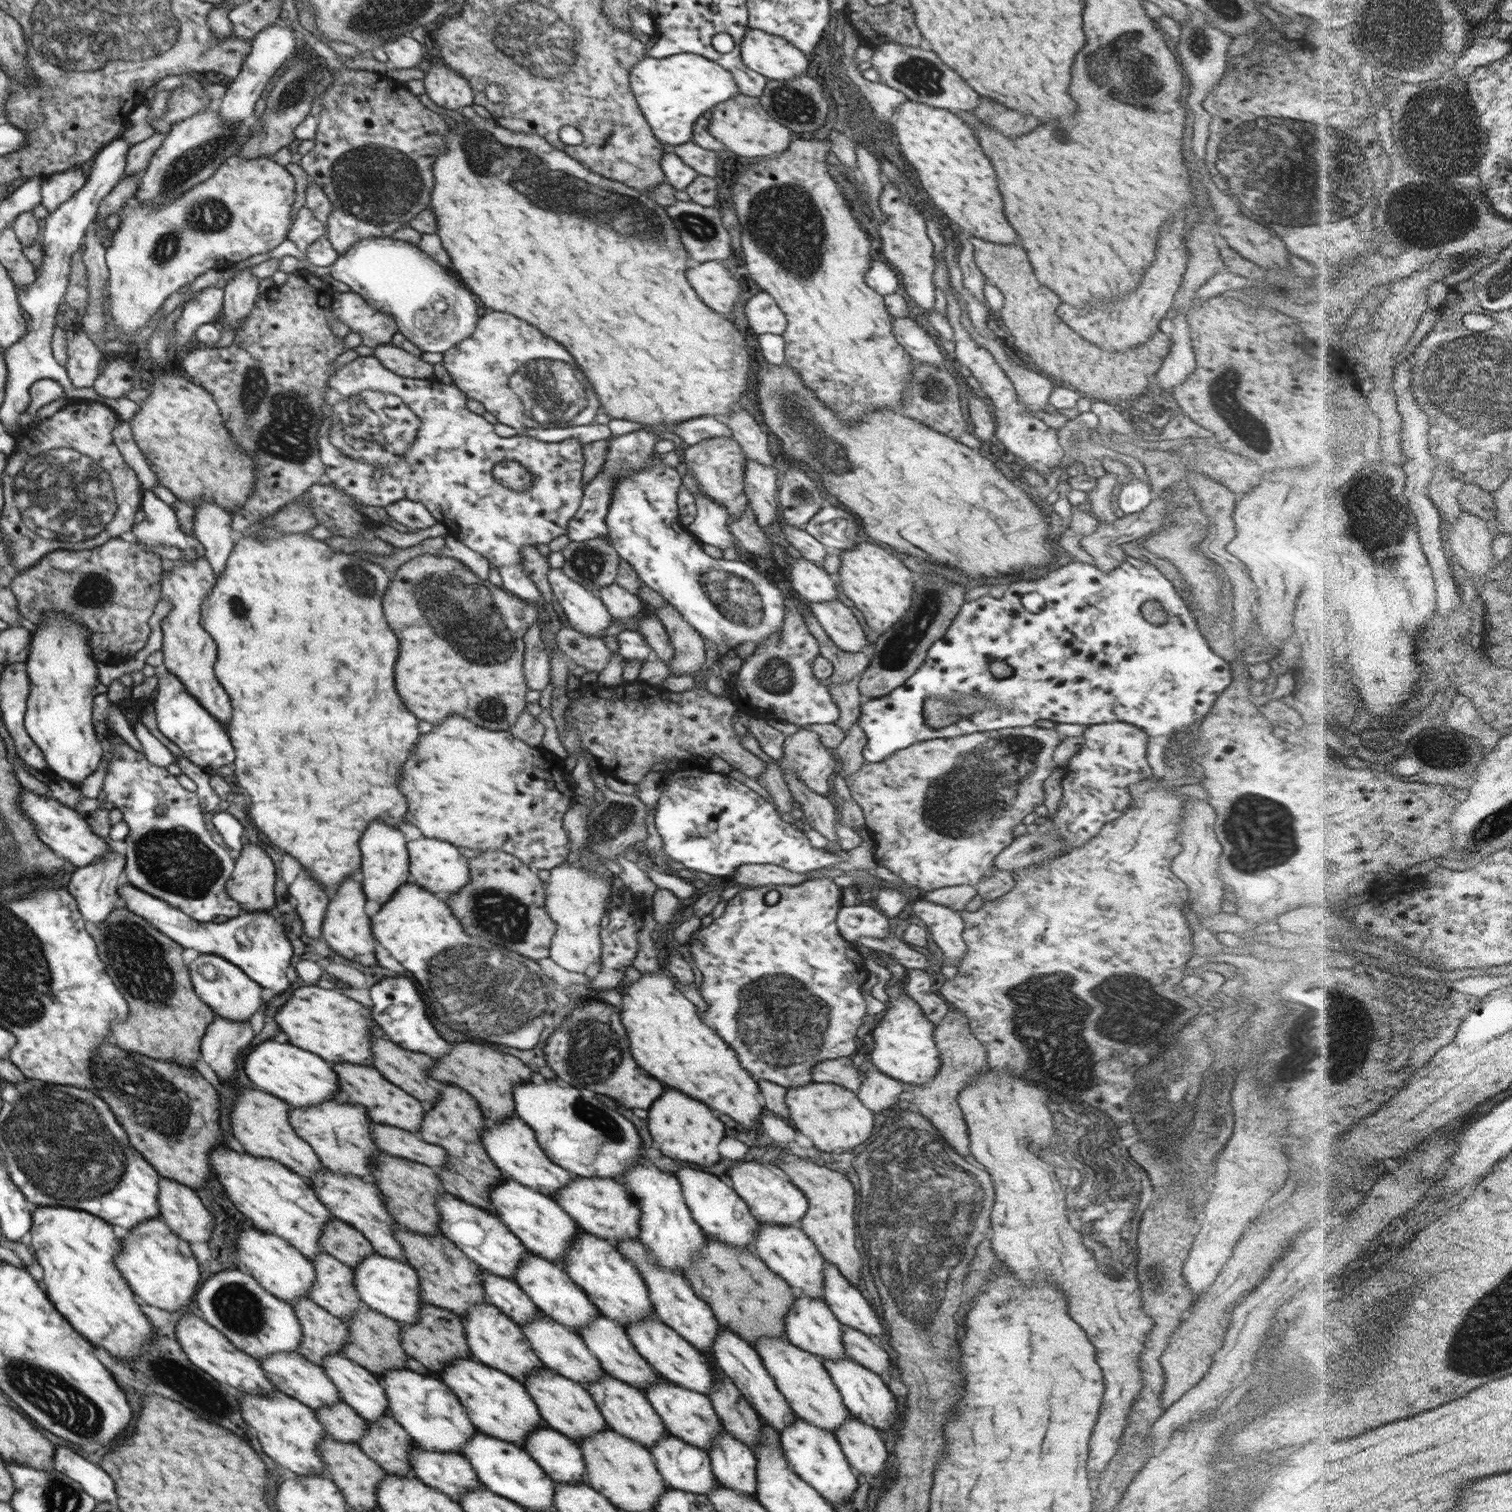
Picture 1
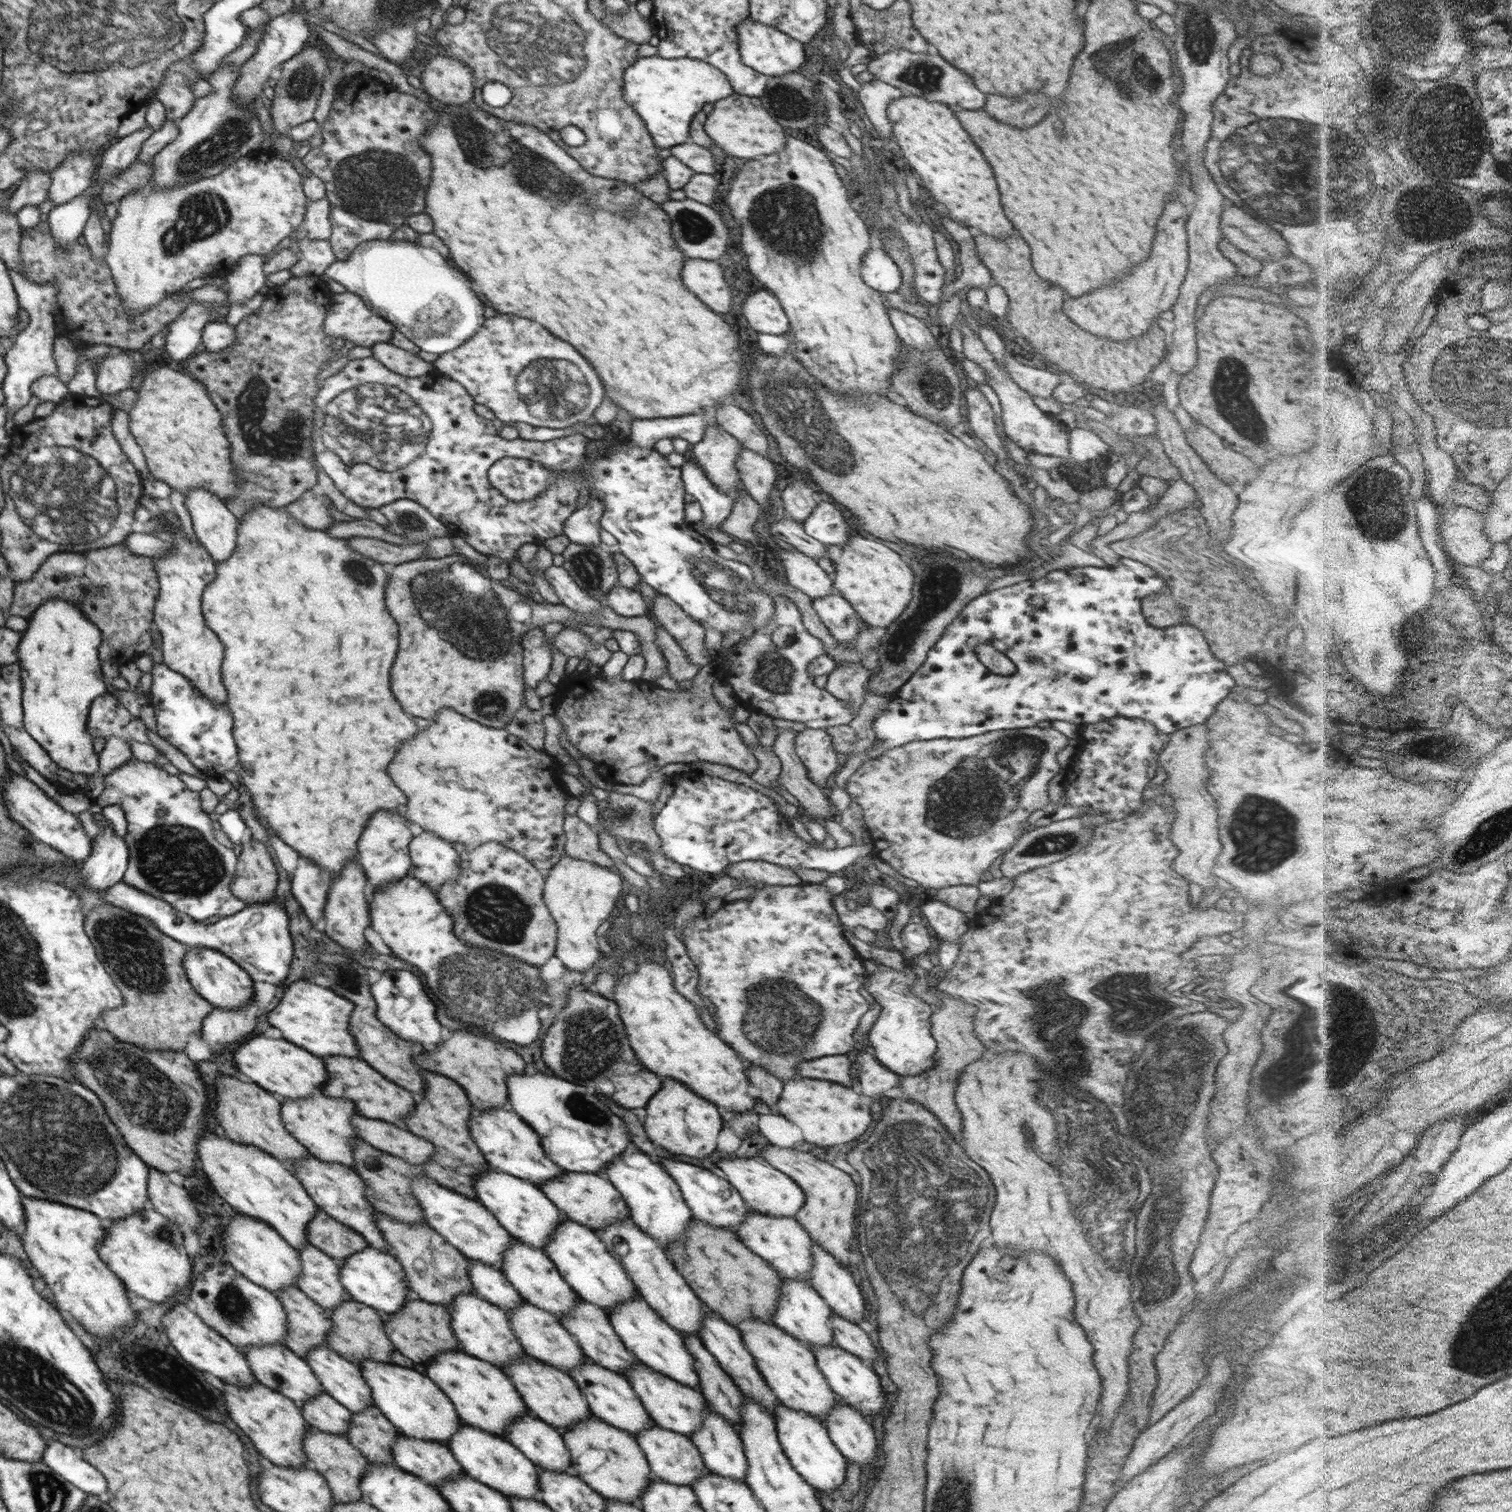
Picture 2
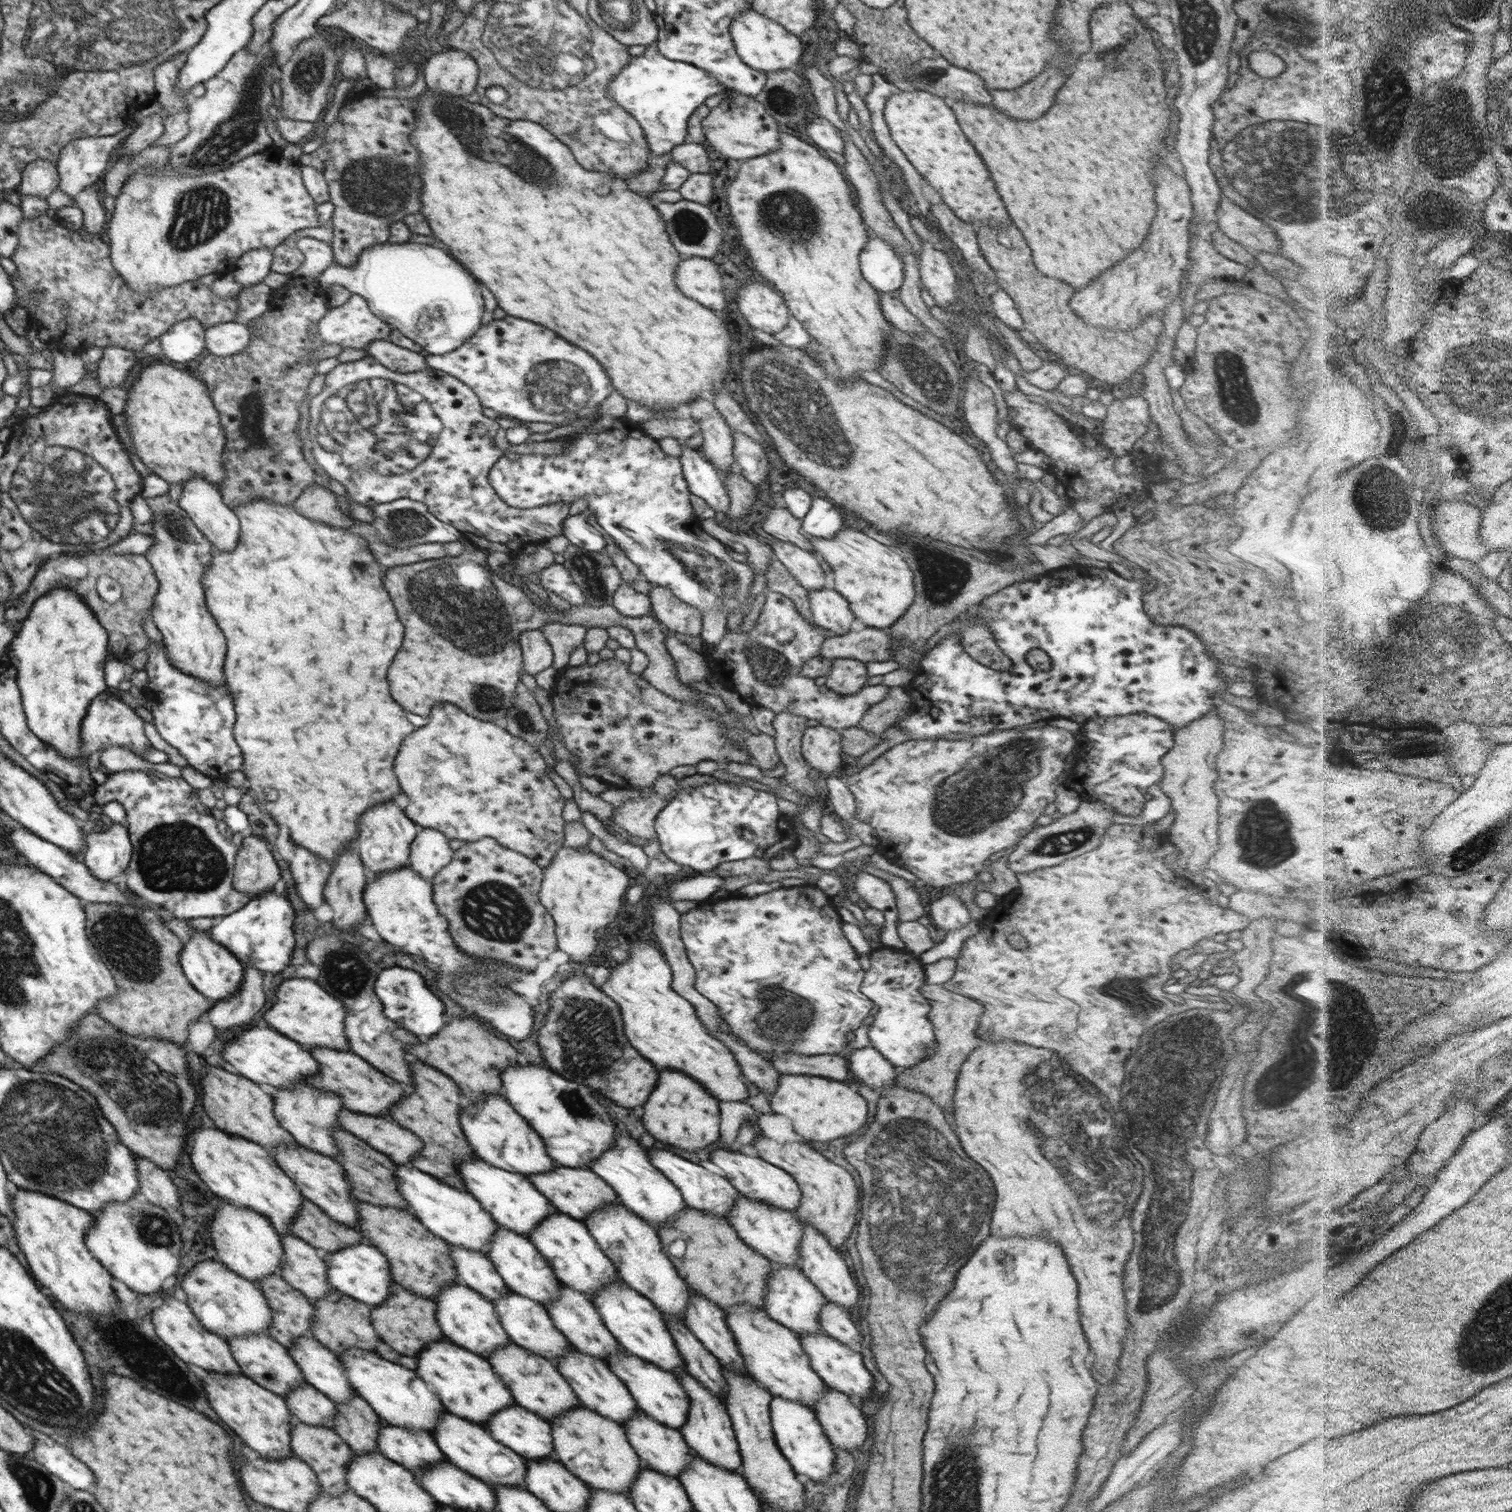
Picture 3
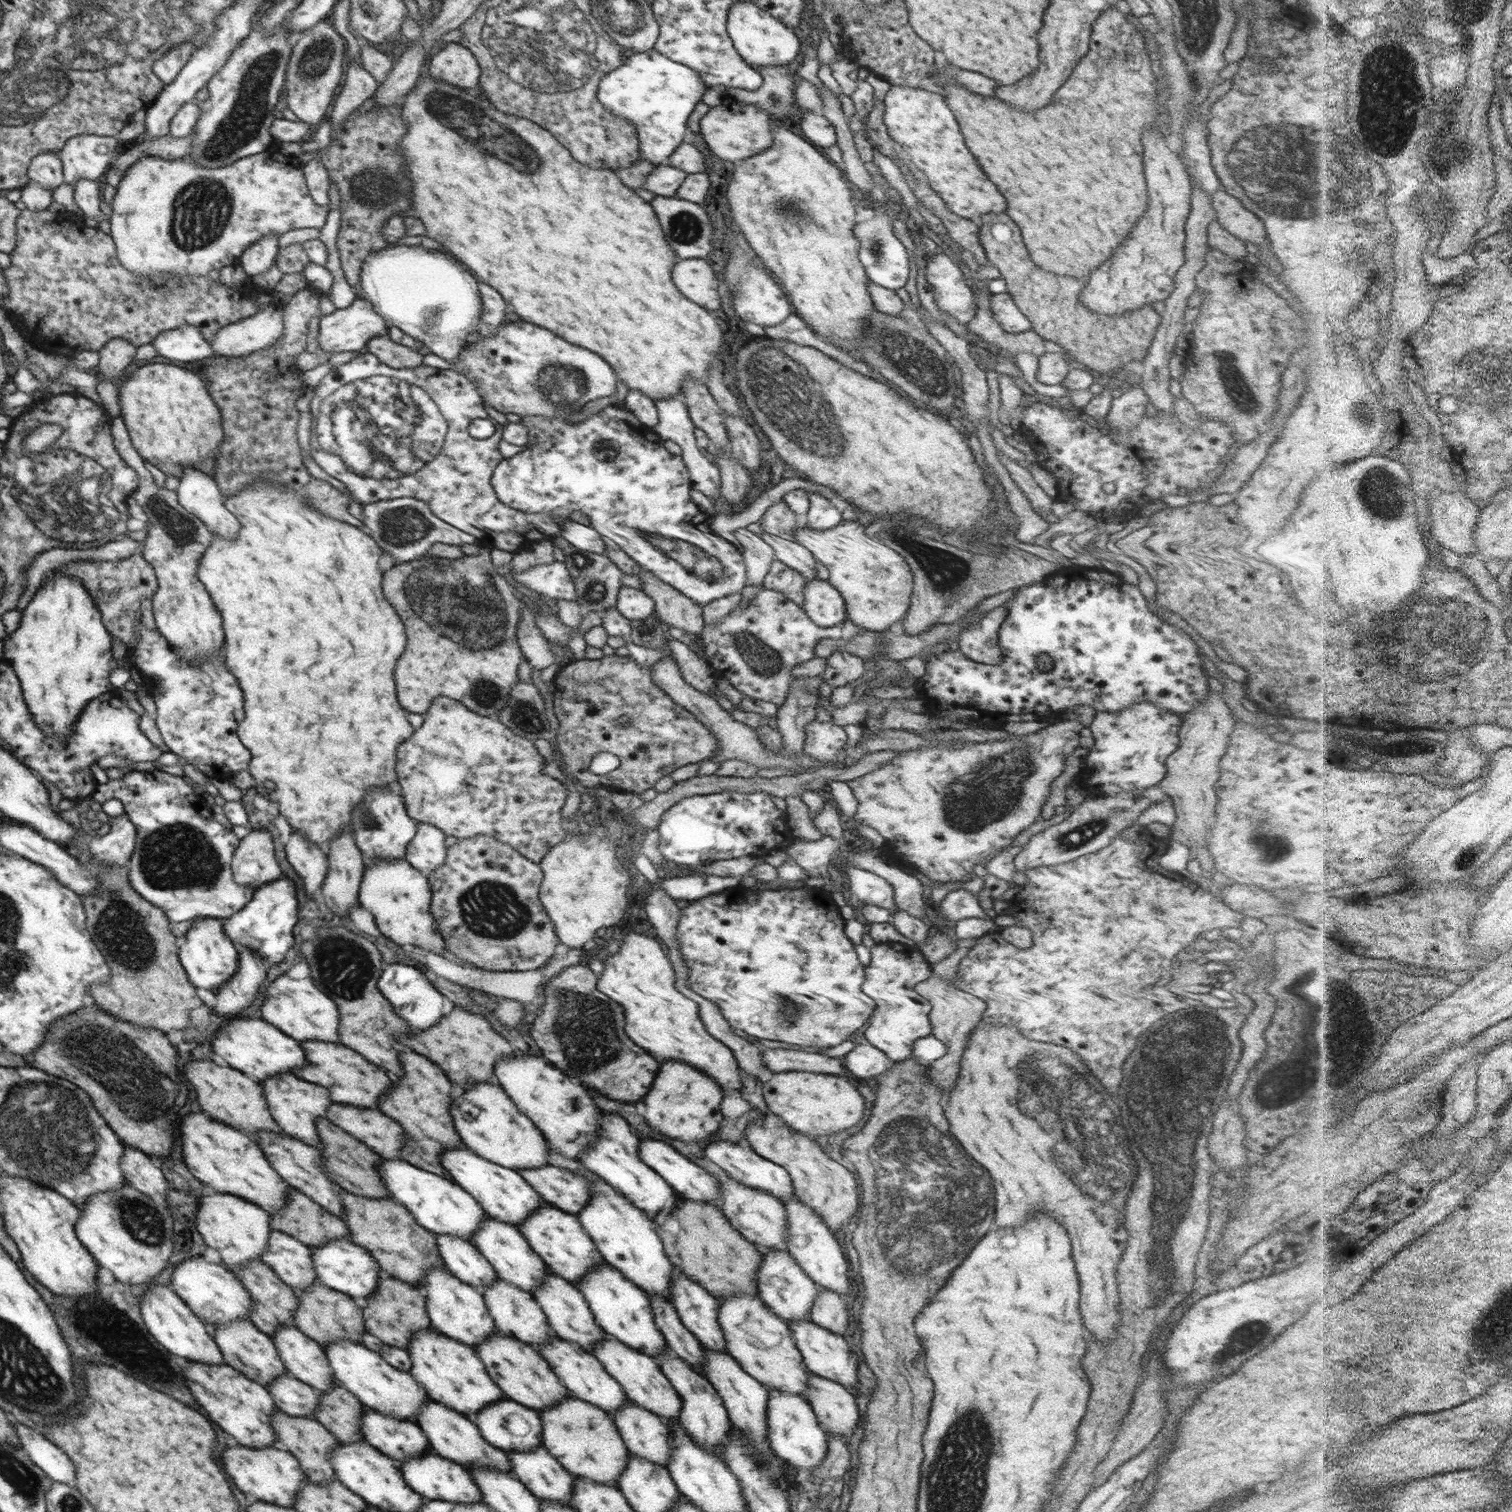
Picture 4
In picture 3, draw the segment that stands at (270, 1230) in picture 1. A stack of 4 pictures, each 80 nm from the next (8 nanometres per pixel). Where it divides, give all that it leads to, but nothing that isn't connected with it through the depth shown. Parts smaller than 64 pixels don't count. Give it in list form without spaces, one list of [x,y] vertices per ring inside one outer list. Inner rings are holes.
[[[197,1127],[188,1136],[188,1153],[194,1170],[216,1197],[222,1197],[234,1206],[254,1209],[254,1212],[258,1212],[258,1215],[262,1214],[272,1224],[279,1235],[292,1236],[290,1226],[302,1209],[304,1196],[301,1195],[294,1181],[278,1166],[272,1153],[262,1145],[237,1134],[224,1132],[222,1129]]]

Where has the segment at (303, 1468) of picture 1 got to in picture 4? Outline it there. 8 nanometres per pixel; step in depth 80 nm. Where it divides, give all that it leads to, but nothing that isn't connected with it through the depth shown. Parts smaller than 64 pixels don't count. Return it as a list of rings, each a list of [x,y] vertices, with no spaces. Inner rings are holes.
[[[189,1361],[188,1368],[184,1367],[183,1378],[192,1396],[210,1416],[210,1420],[216,1422],[230,1436],[234,1436],[241,1445],[253,1449],[278,1446],[271,1423],[271,1416],[274,1411],[278,1411],[278,1408],[265,1386],[250,1380],[226,1363],[211,1365]]]

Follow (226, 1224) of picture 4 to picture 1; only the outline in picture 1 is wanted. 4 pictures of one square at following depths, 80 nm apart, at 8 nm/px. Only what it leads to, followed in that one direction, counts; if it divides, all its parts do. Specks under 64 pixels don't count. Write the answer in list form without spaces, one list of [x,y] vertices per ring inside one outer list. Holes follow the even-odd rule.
[[[258,1227],[242,1228],[236,1240],[235,1263],[244,1264],[253,1273],[253,1278],[258,1281],[268,1292],[276,1298],[286,1302],[295,1302],[298,1297],[308,1297],[312,1284],[316,1282],[316,1271],[310,1259],[307,1259],[299,1250],[289,1246],[286,1240],[266,1234]]]

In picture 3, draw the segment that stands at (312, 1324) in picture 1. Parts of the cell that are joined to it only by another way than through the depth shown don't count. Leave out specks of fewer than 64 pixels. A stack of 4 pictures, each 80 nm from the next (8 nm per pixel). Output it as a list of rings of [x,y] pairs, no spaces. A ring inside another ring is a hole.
[[[268,1276],[255,1283],[266,1297],[271,1310],[267,1334],[286,1348],[299,1336],[311,1336],[313,1301],[292,1288],[281,1276]]]

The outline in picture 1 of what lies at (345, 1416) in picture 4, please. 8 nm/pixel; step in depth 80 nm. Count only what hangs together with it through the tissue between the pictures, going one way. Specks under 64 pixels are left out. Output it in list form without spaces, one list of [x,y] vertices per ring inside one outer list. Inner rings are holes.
[[[392,1417],[367,1421],[367,1433],[359,1440],[362,1452],[384,1470],[403,1477],[416,1477],[409,1463],[409,1452],[416,1442]]]

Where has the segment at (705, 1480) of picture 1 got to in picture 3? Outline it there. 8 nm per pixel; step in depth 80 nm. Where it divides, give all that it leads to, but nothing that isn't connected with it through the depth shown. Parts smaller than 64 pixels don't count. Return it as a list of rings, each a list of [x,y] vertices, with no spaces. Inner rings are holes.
[[[638,1411],[622,1424],[628,1442],[636,1451],[644,1466],[654,1469],[656,1472],[678,1478],[679,1474],[689,1465],[693,1457],[693,1450],[688,1446],[683,1434],[678,1429],[667,1427],[654,1420],[646,1413]]]

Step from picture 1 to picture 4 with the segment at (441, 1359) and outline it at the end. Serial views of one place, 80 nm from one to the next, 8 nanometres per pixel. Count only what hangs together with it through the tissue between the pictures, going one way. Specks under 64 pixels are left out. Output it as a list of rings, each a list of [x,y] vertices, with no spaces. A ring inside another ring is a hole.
[[[383,1274],[373,1295],[365,1299],[366,1307],[361,1308],[365,1328],[383,1344],[407,1351],[410,1348],[410,1342],[414,1340],[413,1336],[416,1336],[418,1331],[432,1329],[426,1312],[426,1298],[418,1287],[410,1286],[402,1280],[394,1280],[392,1276]]]

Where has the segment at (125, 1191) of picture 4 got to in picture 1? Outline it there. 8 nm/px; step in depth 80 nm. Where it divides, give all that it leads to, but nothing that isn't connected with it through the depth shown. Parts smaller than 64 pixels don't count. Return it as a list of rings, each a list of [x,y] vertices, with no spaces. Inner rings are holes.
[[[163,1218],[144,1220],[127,1233],[118,1233],[122,1249],[113,1261],[141,1303],[170,1312],[182,1310],[186,1306],[193,1307],[197,1287],[203,1283],[200,1264],[196,1261],[189,1244],[178,1238]]]

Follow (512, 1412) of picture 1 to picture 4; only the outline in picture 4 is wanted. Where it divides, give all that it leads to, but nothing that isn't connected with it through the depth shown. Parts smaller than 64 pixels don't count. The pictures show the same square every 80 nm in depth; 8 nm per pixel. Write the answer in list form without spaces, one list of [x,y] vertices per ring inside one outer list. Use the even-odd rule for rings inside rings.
[[[434,1328],[418,1331],[413,1338],[407,1350],[412,1361],[409,1373],[426,1389],[430,1400],[471,1418],[488,1404],[497,1403],[500,1398],[504,1398],[472,1346],[452,1340]]]

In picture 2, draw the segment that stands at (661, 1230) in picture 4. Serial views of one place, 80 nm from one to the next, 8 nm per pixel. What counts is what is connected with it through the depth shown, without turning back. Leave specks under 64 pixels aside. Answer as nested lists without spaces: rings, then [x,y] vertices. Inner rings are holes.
[[[692,1218],[690,1227],[686,1230],[686,1236],[682,1236],[678,1246],[668,1248],[666,1254],[704,1306],[718,1313],[728,1324],[737,1328],[737,1324],[746,1319],[758,1319],[764,1323],[774,1324],[773,1316],[779,1301],[782,1278],[768,1264],[769,1262],[750,1251],[732,1232],[720,1230],[720,1227],[708,1226]]]

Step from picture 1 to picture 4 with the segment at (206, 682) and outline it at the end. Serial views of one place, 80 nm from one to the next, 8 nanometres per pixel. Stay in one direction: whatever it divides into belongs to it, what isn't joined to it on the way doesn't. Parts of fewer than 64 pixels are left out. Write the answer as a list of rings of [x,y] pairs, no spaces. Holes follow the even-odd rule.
[[[121,416],[112,418],[112,443],[123,461],[138,475],[138,488],[132,498],[148,517],[148,534],[140,554],[152,565],[158,588],[151,596],[157,629],[181,655],[193,665],[203,665],[222,655],[225,644],[222,615],[218,612],[210,593],[200,582],[197,568],[202,553],[210,546],[213,535],[206,524],[188,512],[178,501],[177,491],[157,486],[154,476],[146,469],[144,459],[134,448]]]

